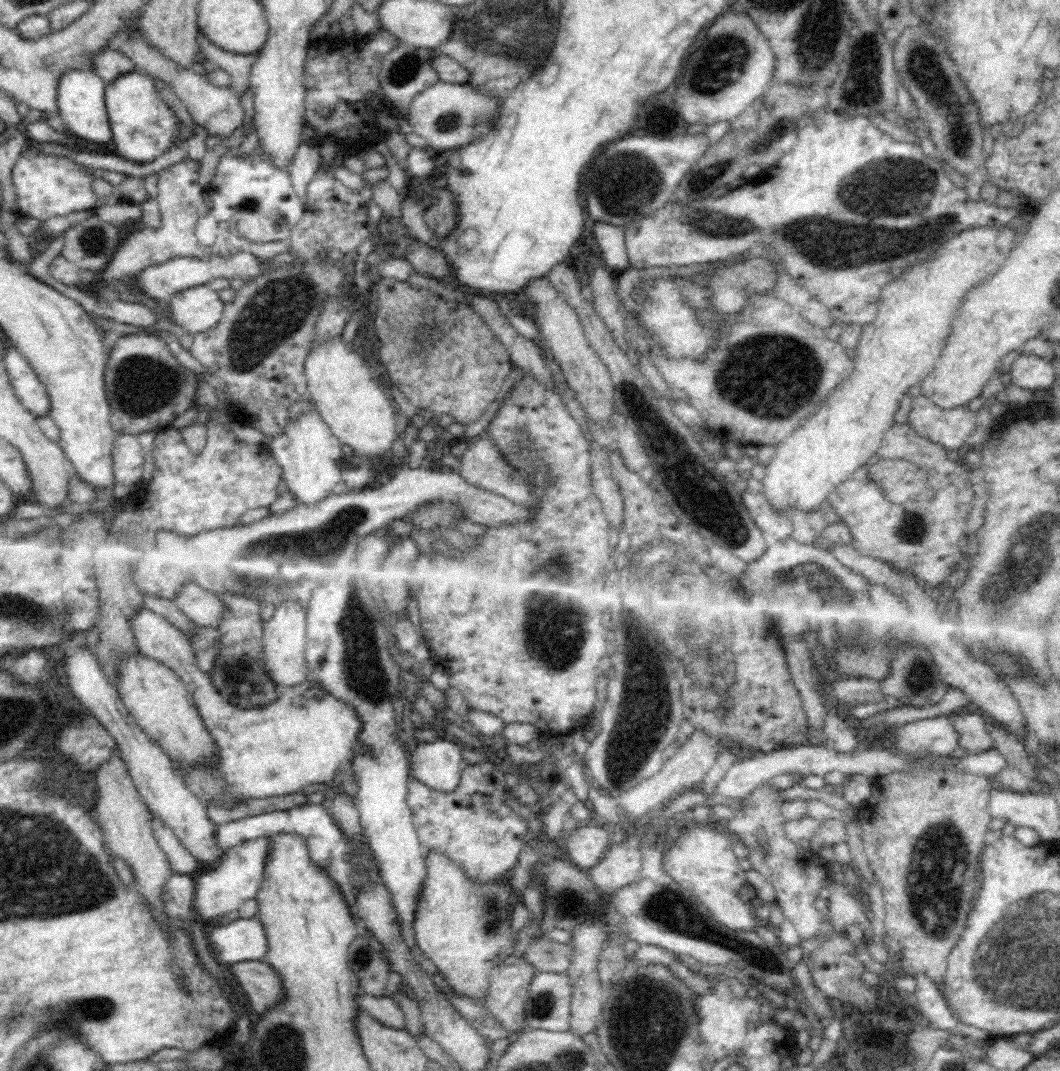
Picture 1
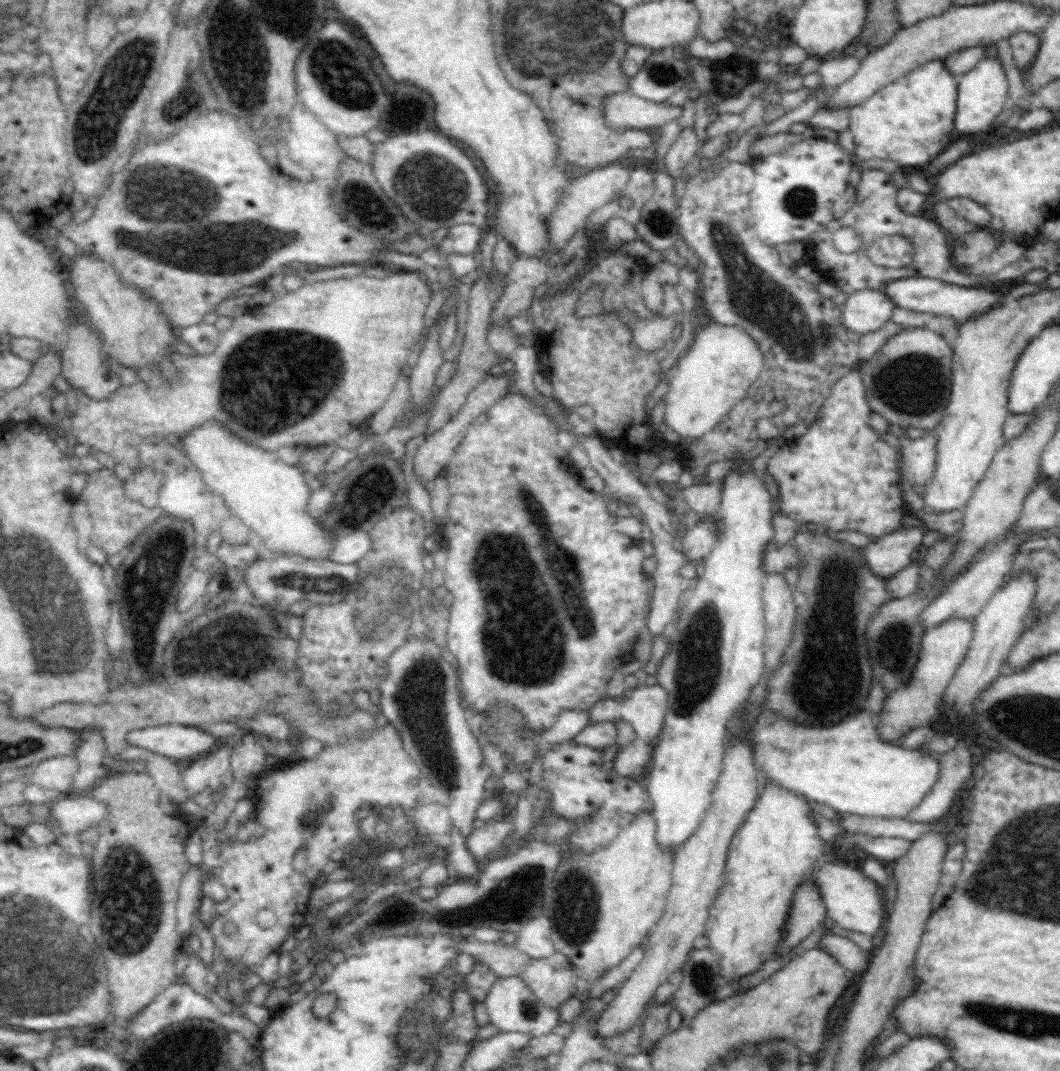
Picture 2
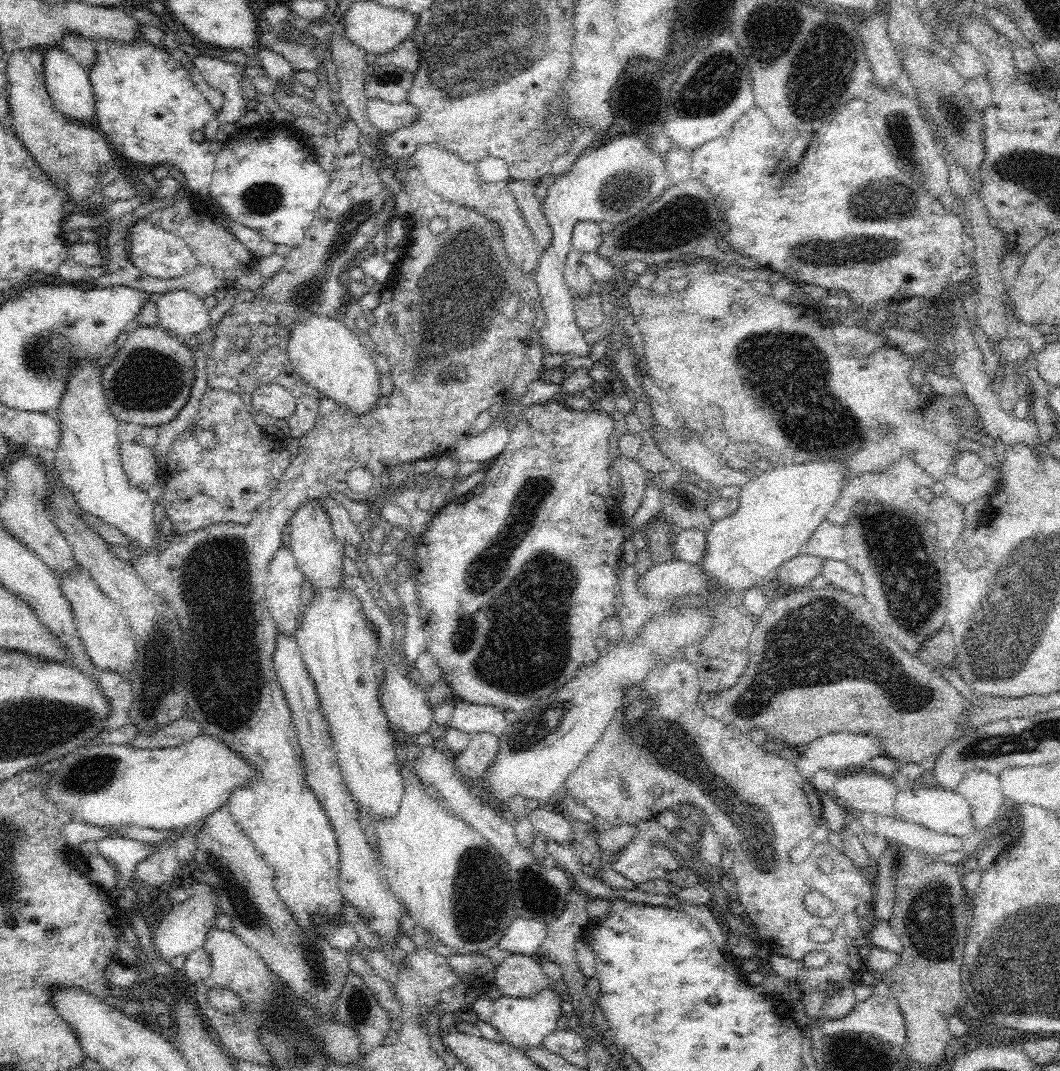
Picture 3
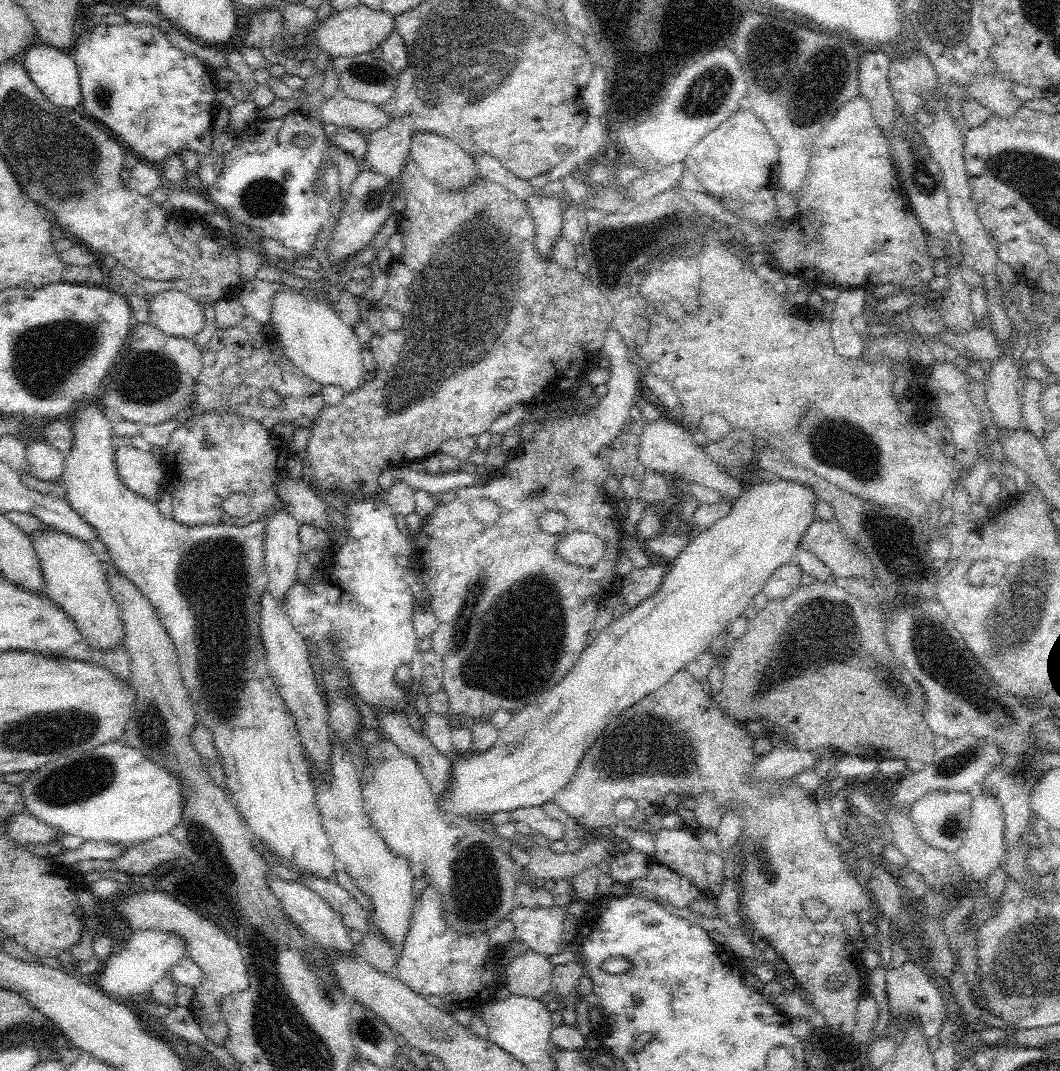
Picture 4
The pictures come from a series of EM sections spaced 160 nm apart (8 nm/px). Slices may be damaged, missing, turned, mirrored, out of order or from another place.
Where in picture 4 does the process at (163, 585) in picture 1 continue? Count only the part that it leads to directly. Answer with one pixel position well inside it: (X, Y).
(245, 459)

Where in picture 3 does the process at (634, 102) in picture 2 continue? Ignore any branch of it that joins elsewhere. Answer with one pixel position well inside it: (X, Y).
(386, 117)

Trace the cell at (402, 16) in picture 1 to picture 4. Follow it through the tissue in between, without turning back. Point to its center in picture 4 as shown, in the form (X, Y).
(355, 31)

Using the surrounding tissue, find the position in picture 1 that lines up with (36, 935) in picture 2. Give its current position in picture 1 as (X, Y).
(1029, 935)

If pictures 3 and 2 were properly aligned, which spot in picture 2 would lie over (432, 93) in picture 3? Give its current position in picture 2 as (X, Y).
(627, 93)

